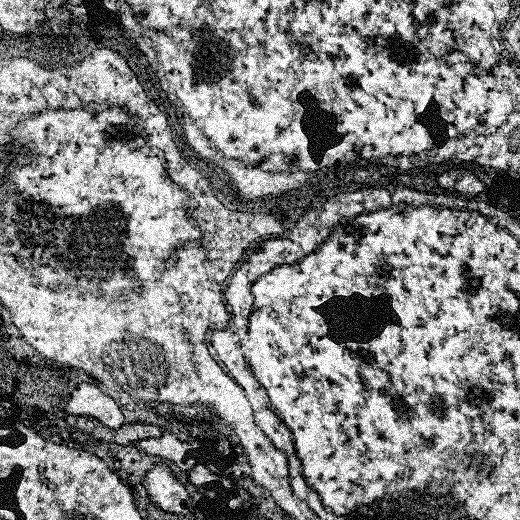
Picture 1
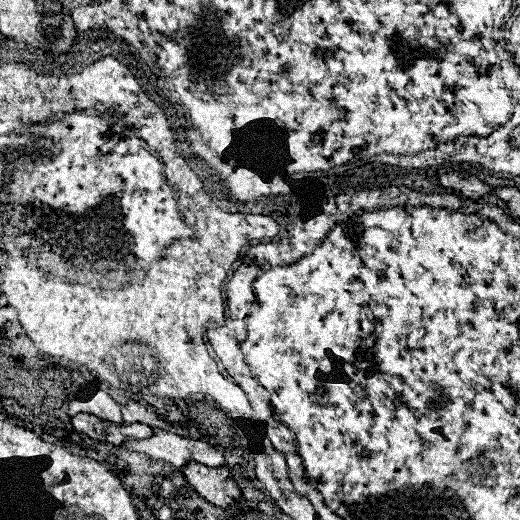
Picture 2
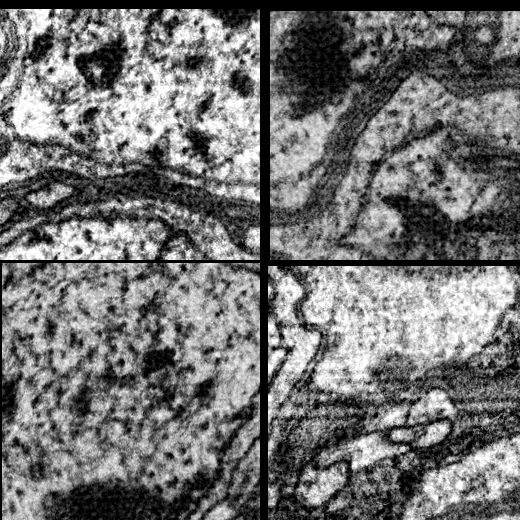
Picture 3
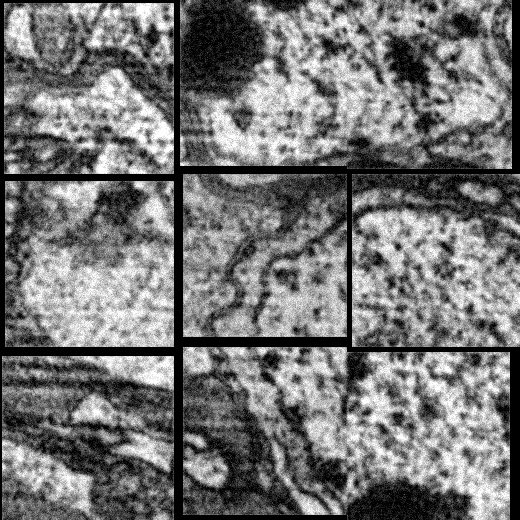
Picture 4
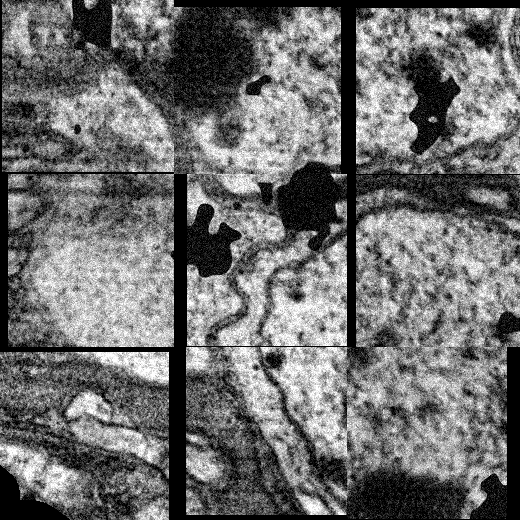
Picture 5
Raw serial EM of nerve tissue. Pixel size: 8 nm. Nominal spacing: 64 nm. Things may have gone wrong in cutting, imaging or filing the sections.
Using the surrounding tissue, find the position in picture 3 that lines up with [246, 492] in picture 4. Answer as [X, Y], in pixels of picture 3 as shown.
[289, 502]

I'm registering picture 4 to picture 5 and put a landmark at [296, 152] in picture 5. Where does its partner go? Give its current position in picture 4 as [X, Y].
[308, 137]

